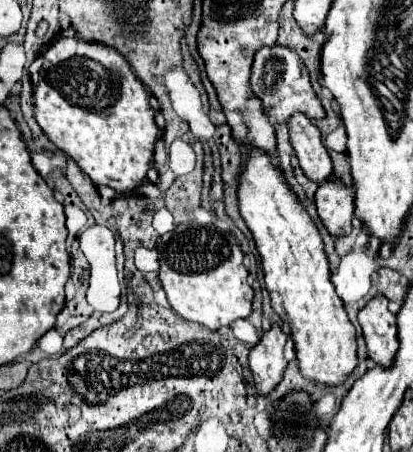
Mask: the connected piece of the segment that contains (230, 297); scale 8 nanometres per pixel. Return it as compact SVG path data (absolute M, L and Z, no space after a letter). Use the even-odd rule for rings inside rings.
M216 225L206 227L188 227L184 231L170 231L162 237L162 243L156 247L160 257L160 273L158 279L168 295L170 307L186 321L198 323L212 331L220 327L228 327L236 319L246 319L252 313L252 299L254 291L248 285L248 269L244 267L242 259L244 253L238 247L234 235L220 231Z

